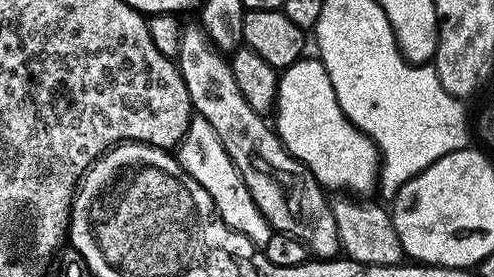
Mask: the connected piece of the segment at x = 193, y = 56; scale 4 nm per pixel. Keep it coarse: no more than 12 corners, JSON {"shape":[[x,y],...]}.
{"shape":[[202,25],[177,65],[275,234],[343,245],[332,199],[245,100]]}

